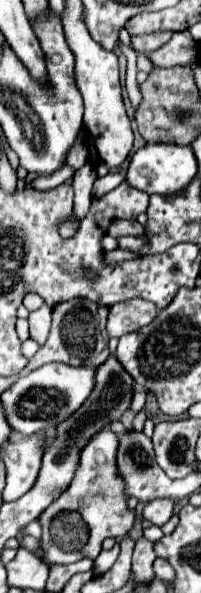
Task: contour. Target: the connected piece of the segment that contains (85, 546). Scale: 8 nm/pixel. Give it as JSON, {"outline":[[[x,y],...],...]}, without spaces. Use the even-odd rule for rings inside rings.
{"outline":[[[101,430],[97,432],[81,450],[79,462],[77,462],[77,470],[75,476],[71,480],[71,486],[67,488],[67,492],[63,492],[41,516],[39,522],[43,526],[43,550],[47,554],[45,562],[59,562],[59,564],[69,564],[69,562],[77,562],[81,558],[91,558],[95,560],[101,552],[101,544],[105,538],[125,538],[127,532],[133,528],[135,524],[135,512],[131,512],[127,508],[127,496],[123,494],[123,480],[119,478],[119,470],[115,470],[115,450],[119,446],[119,436],[113,434],[111,430]]]}

